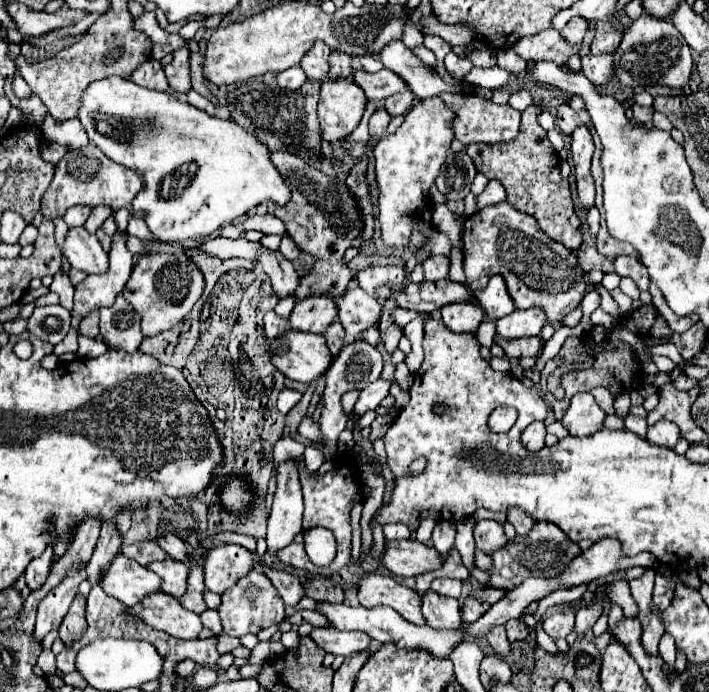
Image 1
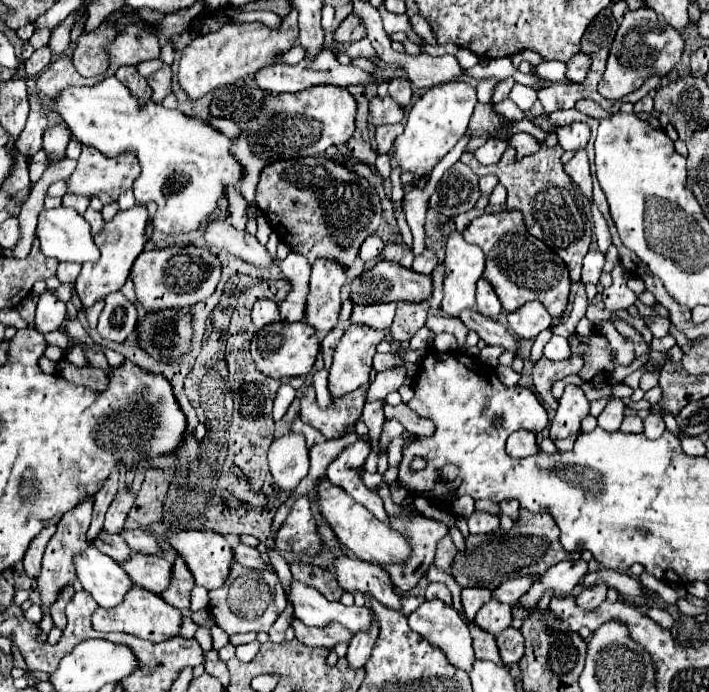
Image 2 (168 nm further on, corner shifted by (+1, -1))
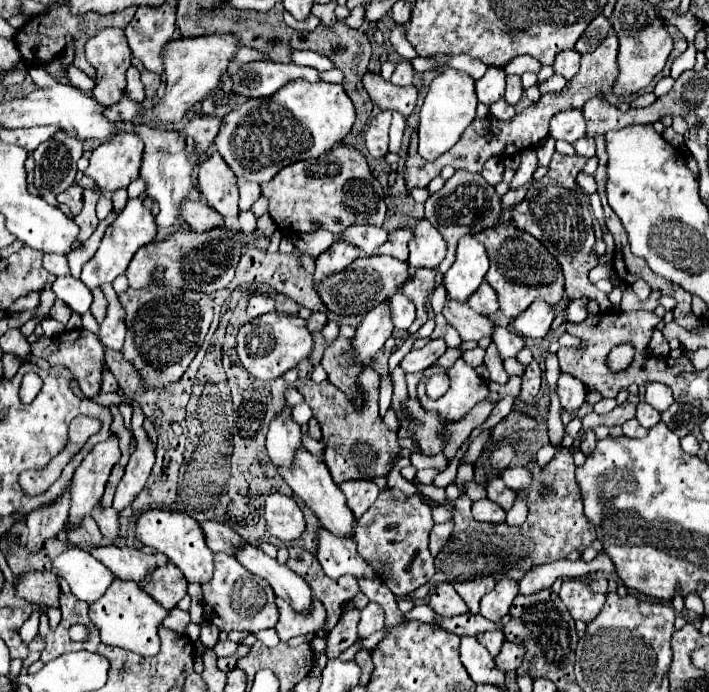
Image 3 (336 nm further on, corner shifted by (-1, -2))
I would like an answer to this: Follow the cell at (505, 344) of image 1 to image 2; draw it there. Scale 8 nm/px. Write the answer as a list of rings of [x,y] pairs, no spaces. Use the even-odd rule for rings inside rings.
[[[464,311],[460,315],[460,321],[476,331],[480,335],[480,339],[486,341],[486,345],[498,345],[502,347],[504,351],[510,351],[514,355],[520,353],[520,341],[516,335],[512,335],[502,323],[494,321],[494,319],[488,319],[484,315],[480,315],[478,311]]]

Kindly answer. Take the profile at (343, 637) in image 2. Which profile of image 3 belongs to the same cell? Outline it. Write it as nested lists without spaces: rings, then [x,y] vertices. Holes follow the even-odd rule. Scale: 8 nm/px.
[[[276,598],[276,606],[278,606],[278,612],[280,612],[276,632],[278,632],[282,642],[288,642],[294,636],[314,634],[316,630],[324,628],[326,612],[324,612],[324,606],[320,604],[320,600],[316,600],[316,598],[312,600],[312,608],[308,612],[296,612],[282,598]]]

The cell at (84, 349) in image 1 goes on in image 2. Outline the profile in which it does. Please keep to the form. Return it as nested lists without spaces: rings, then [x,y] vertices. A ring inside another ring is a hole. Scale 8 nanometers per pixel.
[[[136,205],[128,211],[118,211],[118,215],[104,223],[104,229],[100,235],[94,237],[98,249],[100,249],[100,259],[96,263],[86,263],[82,265],[82,271],[76,279],[76,291],[82,299],[82,305],[88,309],[92,307],[96,301],[106,299],[106,295],[120,291],[120,287],[124,285],[136,257],[140,255],[140,251],[144,249],[146,243],[146,221],[148,221],[148,211],[142,205]]]

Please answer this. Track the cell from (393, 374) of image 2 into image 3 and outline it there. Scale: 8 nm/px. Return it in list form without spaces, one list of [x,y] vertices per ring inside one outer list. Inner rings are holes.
[[[430,340],[422,350],[408,352],[406,358],[400,362],[400,366],[406,372],[422,372],[424,368],[432,366],[444,352],[446,352],[446,342],[444,340]]]

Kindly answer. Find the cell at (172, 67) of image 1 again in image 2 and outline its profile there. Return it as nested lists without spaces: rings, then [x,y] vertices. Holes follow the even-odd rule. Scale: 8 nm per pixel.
[[[162,65],[160,71],[156,71],[154,75],[148,77],[148,83],[154,89],[152,99],[156,103],[162,101],[164,97],[168,97],[172,93],[172,87],[170,87],[170,83],[172,83],[172,69],[170,69],[170,65]]]

